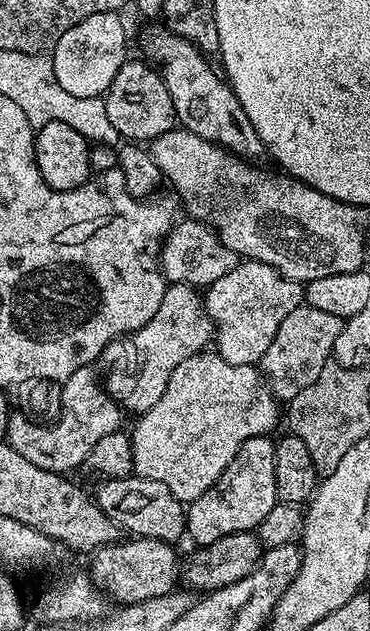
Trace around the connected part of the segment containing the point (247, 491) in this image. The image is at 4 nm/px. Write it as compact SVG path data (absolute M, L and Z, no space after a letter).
M270 435L249 438L237 450L233 462L225 466L221 478L201 498L190 501L187 509L187 536L192 545L202 546L225 538L225 534L250 532L258 529L265 514L273 510L277 502L277 478L275 477L276 441Z

